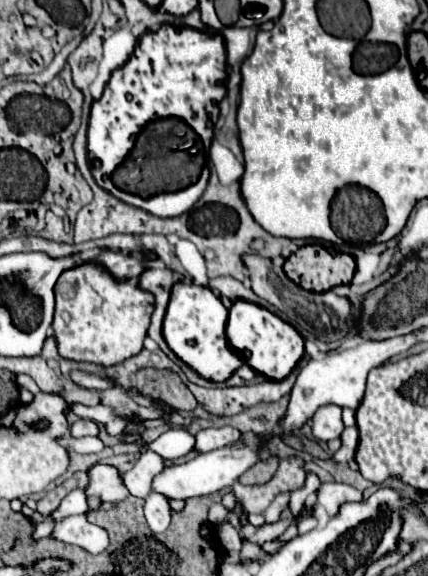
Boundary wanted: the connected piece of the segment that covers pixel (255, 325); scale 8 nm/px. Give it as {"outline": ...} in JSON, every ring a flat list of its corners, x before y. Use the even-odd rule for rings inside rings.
{"outline":[[249,301,233,303,233,307,229,309,225,333,227,333,231,347,241,355,245,365,273,381,285,379,295,369,299,359,303,357,303,339,297,333,297,329,293,325,281,321,271,311,267,311,255,303,249,303]]}

